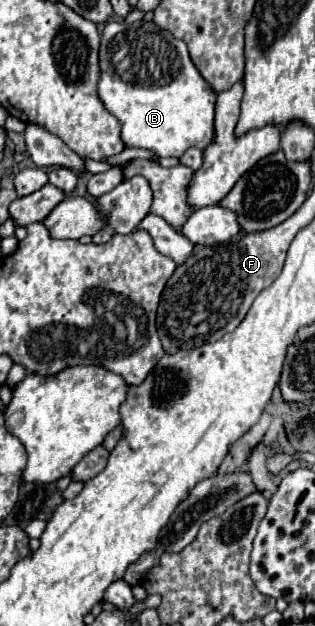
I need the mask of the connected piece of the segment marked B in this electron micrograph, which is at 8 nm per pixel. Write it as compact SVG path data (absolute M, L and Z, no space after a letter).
M108 22L102 34L102 46L100 46L100 84L98 84L98 94L100 100L104 102L104 106L120 120L122 124L122 140L128 148L146 148L150 152L154 152L156 156L164 158L164 156L182 156L190 146L204 150L206 146L212 144L214 140L214 102L216 102L216 92L212 90L212 86L200 76L200 72L196 70L196 66L192 64L186 44L178 38L174 38L170 32L160 30L154 22L134 22L134 24L124 24L124 22Z

